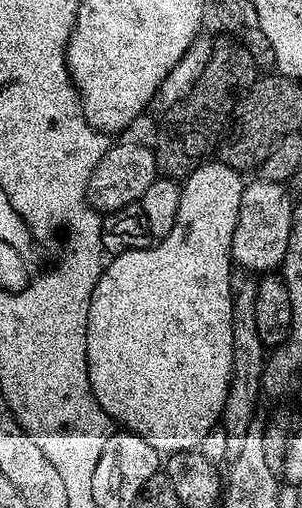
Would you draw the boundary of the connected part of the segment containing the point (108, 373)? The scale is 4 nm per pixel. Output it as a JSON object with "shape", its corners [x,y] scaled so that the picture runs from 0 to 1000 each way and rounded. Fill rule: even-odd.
{"shape":[[[719,313],[685,315],[629,339],[629,346],[599,358],[596,415],[583,423],[583,439],[570,439],[570,455],[520,478],[483,490],[427,490],[387,500],[377,514],[341,528],[331,549],[305,573],[305,589],[291,604],[291,644],[285,646],[285,728],[305,770],[341,809],[361,817],[368,831],[397,835],[427,850],[464,856],[477,872],[503,872],[526,894],[560,896],[656,884],[669,866],[709,837],[725,835],[742,809],[742,785],[755,778],[762,740],[768,738],[768,596],[775,594],[778,555],[762,555],[768,531],[768,484],[781,431],[795,423],[795,392],[808,348],[791,335]]]}

